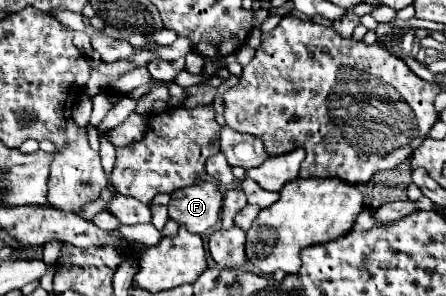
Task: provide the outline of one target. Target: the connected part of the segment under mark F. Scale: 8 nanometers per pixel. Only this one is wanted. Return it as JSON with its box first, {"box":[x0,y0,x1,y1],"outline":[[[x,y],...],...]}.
{"box":[168,181,220,233],"outline":[[[204,181],[192,187],[176,189],[168,203],[168,215],[176,223],[184,225],[190,233],[206,233],[216,225],[220,207],[220,189]]]}

